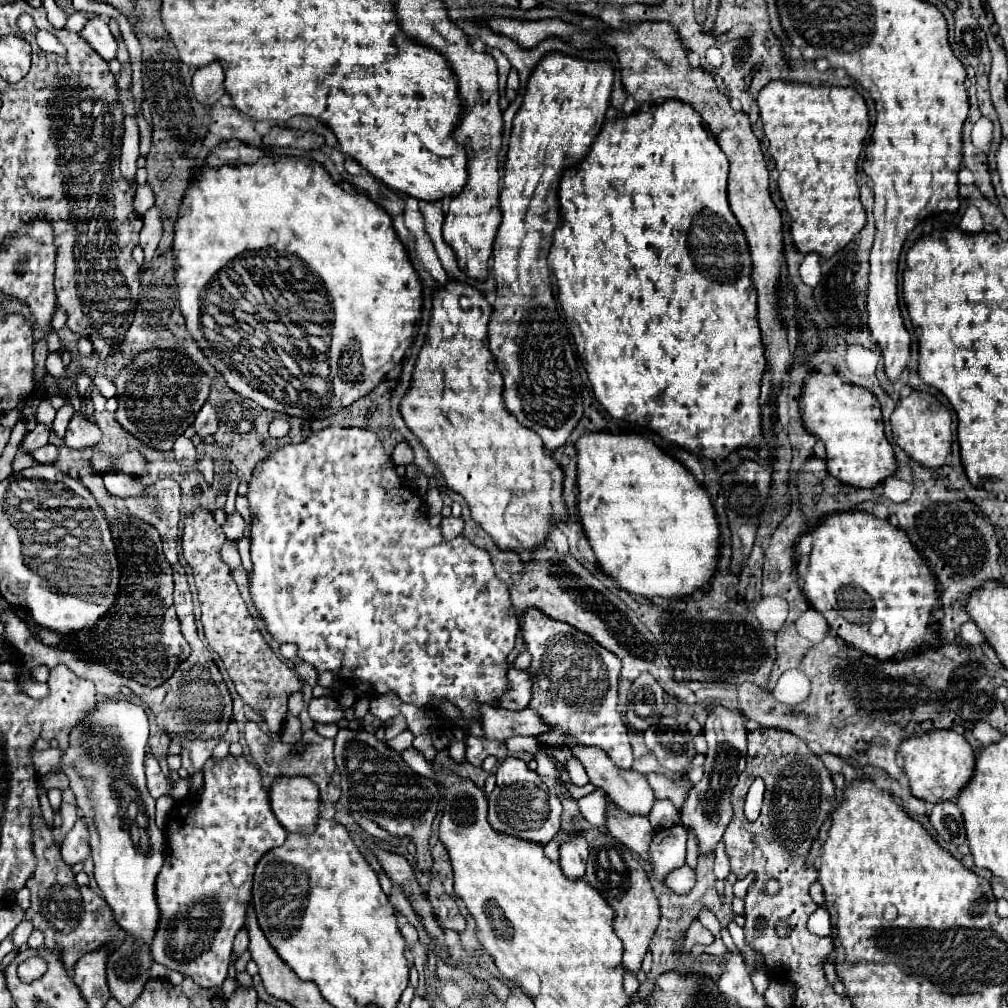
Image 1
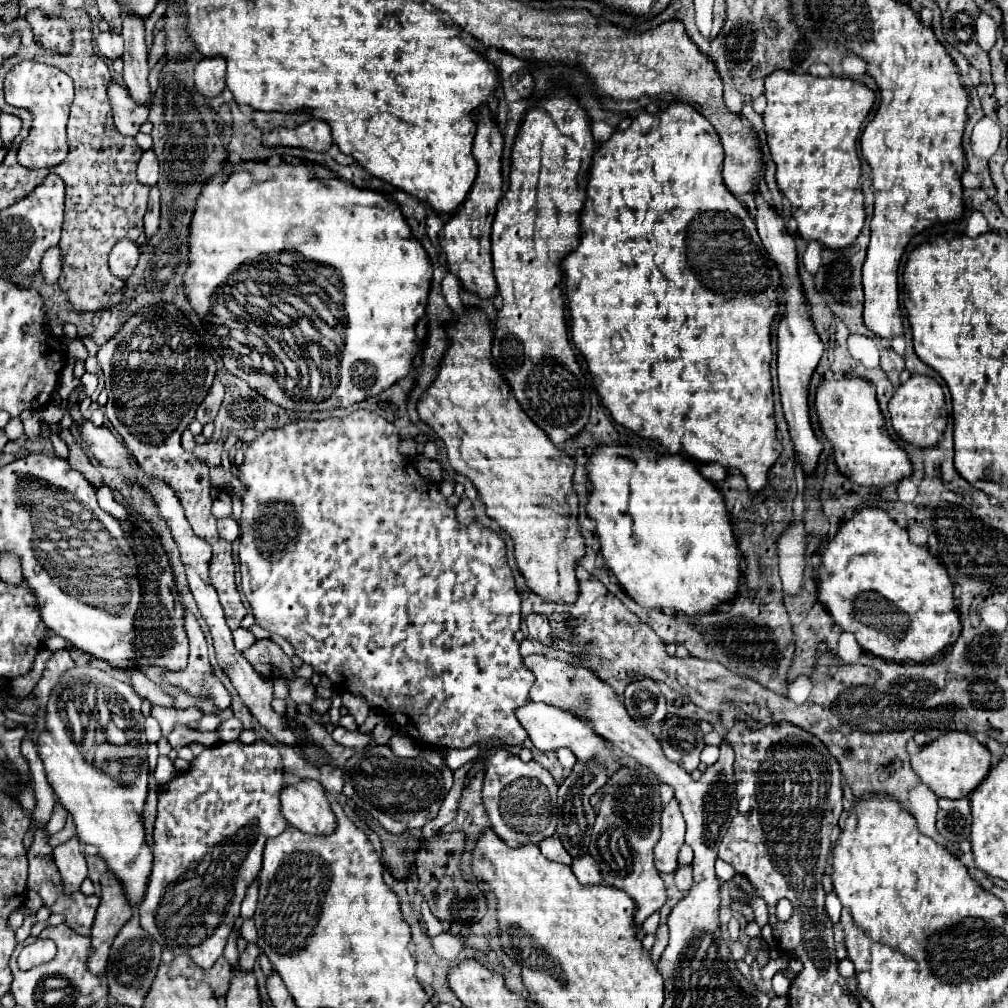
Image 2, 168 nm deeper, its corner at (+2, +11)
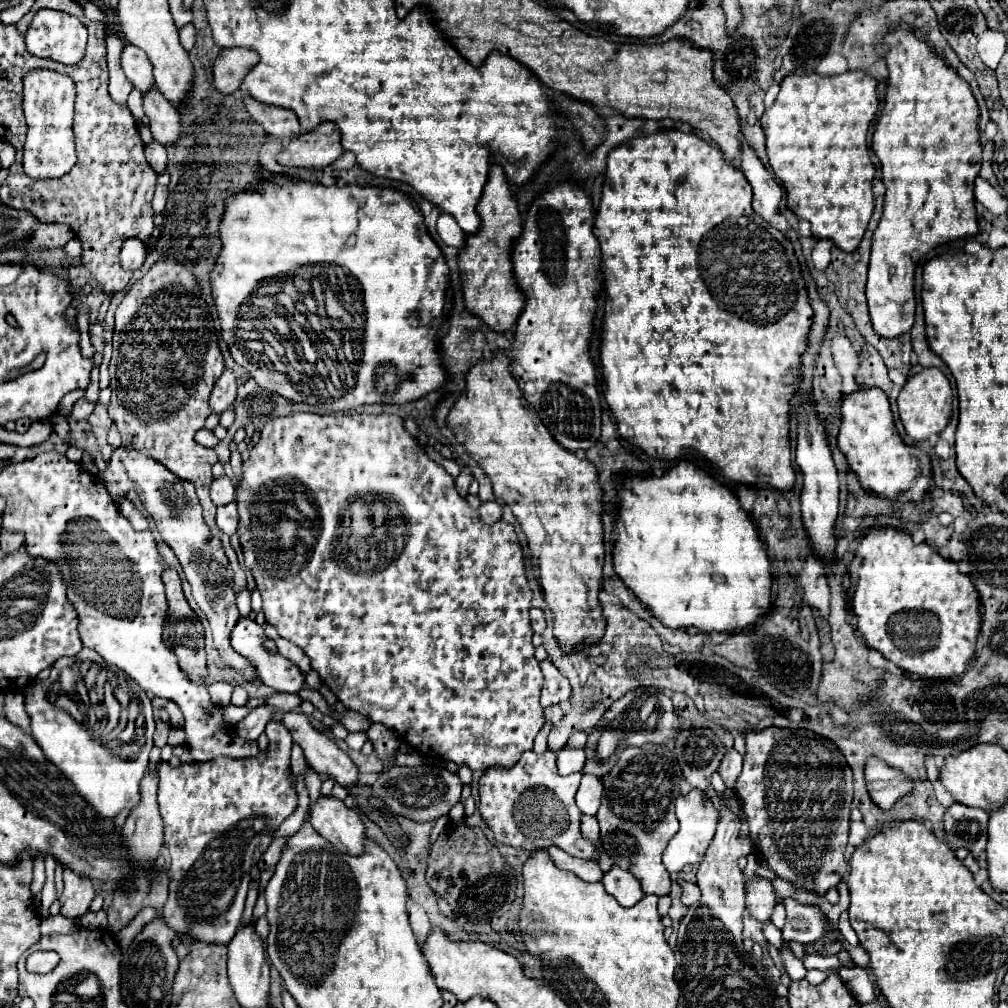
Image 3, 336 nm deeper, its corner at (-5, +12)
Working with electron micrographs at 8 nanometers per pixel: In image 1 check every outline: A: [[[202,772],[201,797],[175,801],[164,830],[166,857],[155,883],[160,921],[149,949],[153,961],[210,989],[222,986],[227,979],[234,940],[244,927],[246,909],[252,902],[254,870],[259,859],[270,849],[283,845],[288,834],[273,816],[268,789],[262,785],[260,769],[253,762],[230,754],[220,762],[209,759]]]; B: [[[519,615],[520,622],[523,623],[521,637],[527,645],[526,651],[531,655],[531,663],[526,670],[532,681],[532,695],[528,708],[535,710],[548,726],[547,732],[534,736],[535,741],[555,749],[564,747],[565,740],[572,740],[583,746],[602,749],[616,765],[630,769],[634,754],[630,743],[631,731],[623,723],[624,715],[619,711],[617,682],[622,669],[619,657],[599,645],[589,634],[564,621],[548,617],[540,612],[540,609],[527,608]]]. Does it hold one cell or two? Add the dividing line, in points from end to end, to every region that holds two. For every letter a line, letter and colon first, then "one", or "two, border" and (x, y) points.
A: one
B: one

